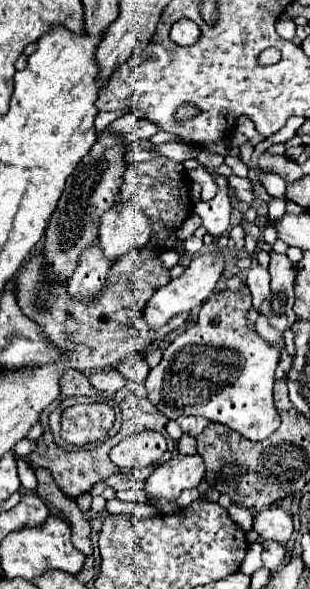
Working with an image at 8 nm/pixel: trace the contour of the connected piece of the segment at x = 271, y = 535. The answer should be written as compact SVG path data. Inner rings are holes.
M280 507L262 509L254 519L254 529L258 531L260 539L268 539L268 541L276 541L276 543L286 545L290 541L292 531L294 531L292 515Z

